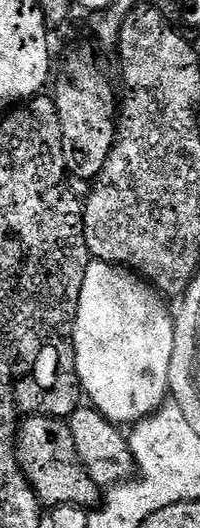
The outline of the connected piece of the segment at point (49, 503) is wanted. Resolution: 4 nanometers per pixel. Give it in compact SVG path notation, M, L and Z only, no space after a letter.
M33 413L22 418L17 429L17 459L21 462L25 480L46 508L58 507L60 503L74 503L86 509L93 509L102 502L102 488L97 486L81 463L79 453L75 449L75 437L71 437L71 429L64 418L54 417L49 413Z

